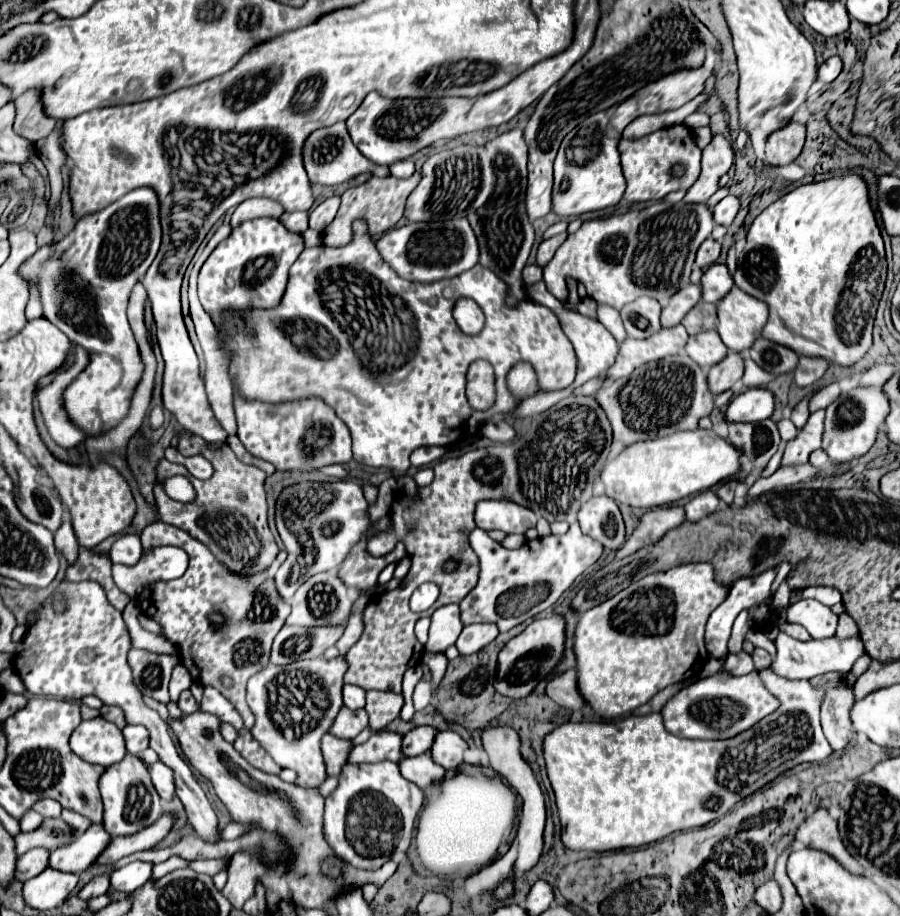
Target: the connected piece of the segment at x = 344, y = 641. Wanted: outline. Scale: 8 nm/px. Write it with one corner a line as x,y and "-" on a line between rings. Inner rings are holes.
360,598
360,600
356,600
356,604
354,604
354,608
352,608
352,616
350,616
348,628
346,628
344,636
342,636
342,638
338,640
338,644
336,644
336,648
338,648
340,654
346,654
362,635
364,629
362,622
364,604
366,604
366,598

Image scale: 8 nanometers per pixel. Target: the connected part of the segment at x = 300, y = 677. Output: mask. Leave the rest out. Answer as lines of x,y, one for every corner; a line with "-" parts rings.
344,656
334,660
314,658
310,662
292,662
288,666
268,666
248,680
248,706
256,718
252,736
282,766
298,772
296,784
320,786
326,778
320,752
320,738
332,726
344,706
342,686
348,664

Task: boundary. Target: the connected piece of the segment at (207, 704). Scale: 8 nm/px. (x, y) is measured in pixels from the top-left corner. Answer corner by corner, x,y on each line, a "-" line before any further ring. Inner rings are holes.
204,688
204,698
202,698
200,710
218,716
222,722
232,724
236,730
242,728
242,718
236,712
236,708
232,708
230,702
226,702
226,698
214,688

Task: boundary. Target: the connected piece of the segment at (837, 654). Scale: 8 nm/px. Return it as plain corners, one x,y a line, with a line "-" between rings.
780,632
776,638
776,656
772,658
770,670
776,672
778,676
784,676
788,680
810,680
820,674
828,672
840,672
846,674
852,670
854,662
864,654
864,642
856,638
828,638
828,640
808,640
800,642
794,640
792,636

